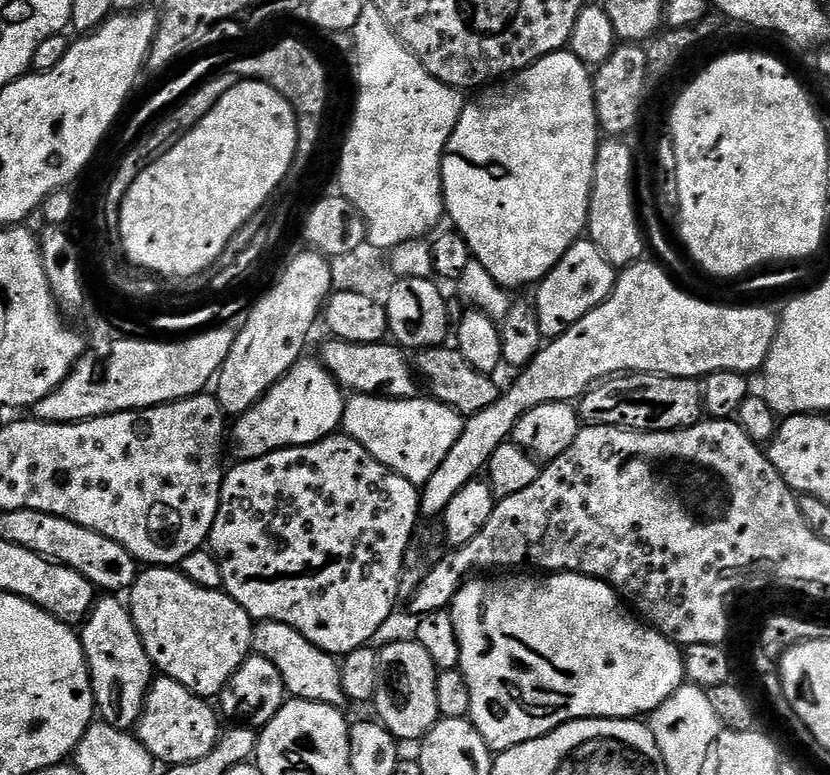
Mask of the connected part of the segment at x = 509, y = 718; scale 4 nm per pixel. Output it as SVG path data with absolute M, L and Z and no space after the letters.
M580 572L536 574L540 576L520 575L524 574L504 574L501 575L504 576L501 580L469 579L460 587L458 594L452 599L450 605L454 630L460 647L458 671L463 674L470 686L470 702L472 703L470 719L493 753L499 754L518 746L522 742L542 738L553 732L558 726L570 723L571 720L586 720L589 718L622 720L643 717L645 714L650 714L658 706L662 706L662 702L666 702L666 698L670 698L676 693L676 689L685 683L683 651L675 642L666 639L664 635L645 623L643 619L633 615L622 603L620 593L605 580L596 580L594 577L584 576Z

